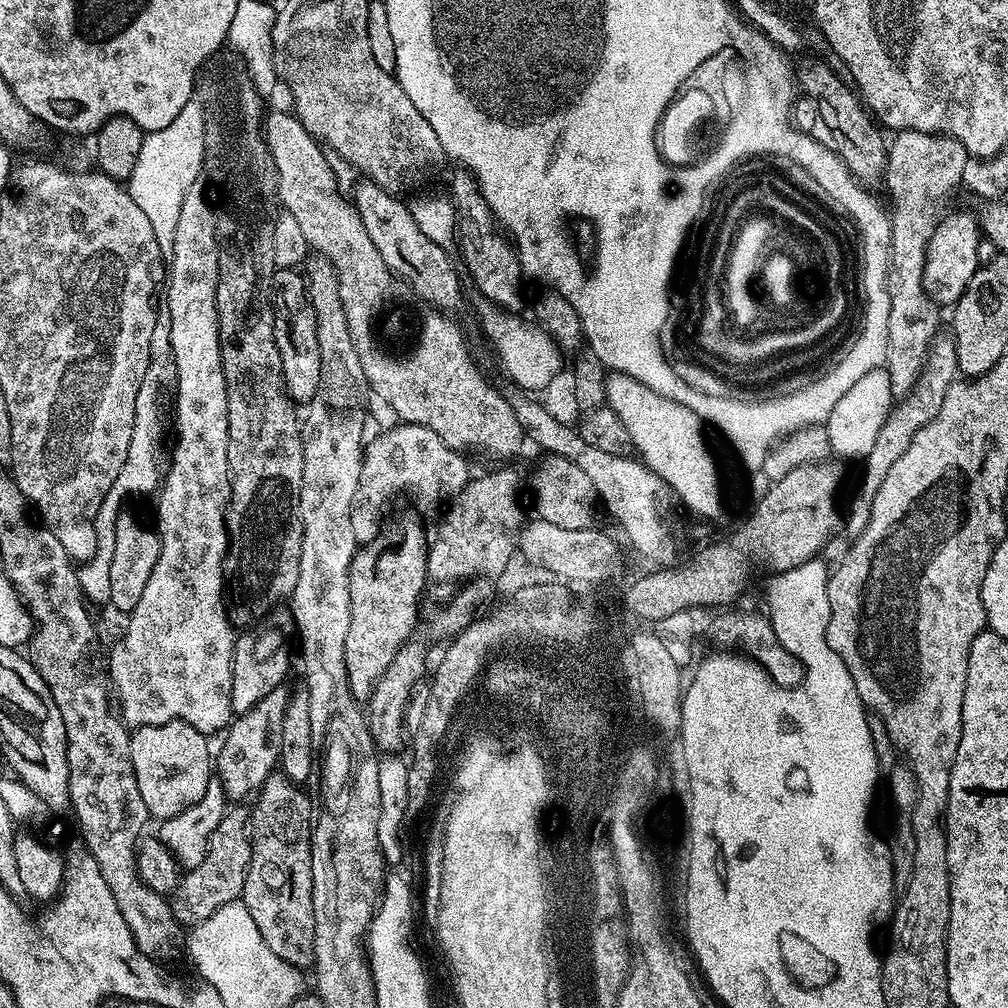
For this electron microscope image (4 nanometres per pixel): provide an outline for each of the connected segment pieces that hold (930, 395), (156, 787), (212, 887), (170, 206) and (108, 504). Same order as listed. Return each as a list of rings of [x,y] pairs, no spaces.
[[[950,338],[933,340],[928,363],[924,365],[924,370],[915,388],[908,393],[906,402],[899,403],[902,405],[899,406],[898,404],[891,409],[885,424],[881,428],[881,433],[875,439],[874,446],[871,447],[867,459],[863,461],[864,485],[861,486],[860,493],[852,500],[852,509],[846,512],[846,528],[848,524],[849,537],[855,538],[859,536],[860,531],[866,526],[866,522],[872,513],[872,499],[878,490],[878,486],[882,486],[882,478],[886,478],[886,474],[890,474],[890,466],[894,466],[894,462],[898,462],[898,458],[902,454],[906,454],[906,450],[910,446],[916,431],[936,417],[944,401],[945,394],[948,393],[957,376],[958,369],[956,367],[954,342]]]
[[[181,720],[142,726],[131,733],[128,753],[134,766],[138,794],[142,796],[149,817],[168,820],[194,806],[194,802],[206,794],[208,781],[214,776],[214,760],[211,755],[208,757],[208,740],[205,733]]]
[[[236,806],[225,811],[224,821],[210,838],[206,858],[197,868],[189,868],[183,873],[180,884],[171,897],[172,917],[181,926],[195,926],[206,922],[214,910],[227,904],[235,904],[241,899],[246,882],[246,870],[250,866],[252,842],[250,839],[250,812],[244,806]]]
[[[190,102],[184,106],[169,126],[145,135],[134,170],[126,182],[131,198],[149,219],[155,241],[164,256],[172,252],[174,231],[178,226],[185,190],[199,181],[202,166],[206,164],[205,120],[208,114],[196,103]]]
[[[151,378],[141,380],[140,389],[134,402],[134,424],[130,434],[130,444],[122,462],[122,468],[118,470],[118,476],[114,478],[114,486],[110,486],[96,515],[96,536],[101,542],[111,542],[116,536],[116,522],[122,515],[120,503],[127,496],[140,496],[143,492],[155,493],[161,483],[161,469],[156,469],[156,439],[160,436],[159,404],[160,396],[156,393],[155,382]]]

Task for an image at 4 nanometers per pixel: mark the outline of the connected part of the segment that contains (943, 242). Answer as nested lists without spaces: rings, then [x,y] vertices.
[[[952,212],[941,219],[928,243],[924,267],[924,285],[928,296],[937,306],[954,306],[964,297],[972,275],[982,264],[980,242],[982,243],[981,225],[975,215],[972,217],[968,212]]]

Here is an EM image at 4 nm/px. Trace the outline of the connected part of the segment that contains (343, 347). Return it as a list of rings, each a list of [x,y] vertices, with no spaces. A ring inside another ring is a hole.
[[[312,258],[303,268],[304,276],[308,279],[306,295],[316,325],[318,350],[321,352],[319,395],[332,400],[332,404],[344,404],[344,400],[357,400],[363,405],[369,399],[370,389],[366,382],[366,374],[362,374],[362,362],[358,362],[354,346],[350,342],[350,326],[346,326],[346,313],[342,311],[342,300],[338,298],[334,266],[326,259]],[[330,388],[340,388],[340,392],[329,391]]]

